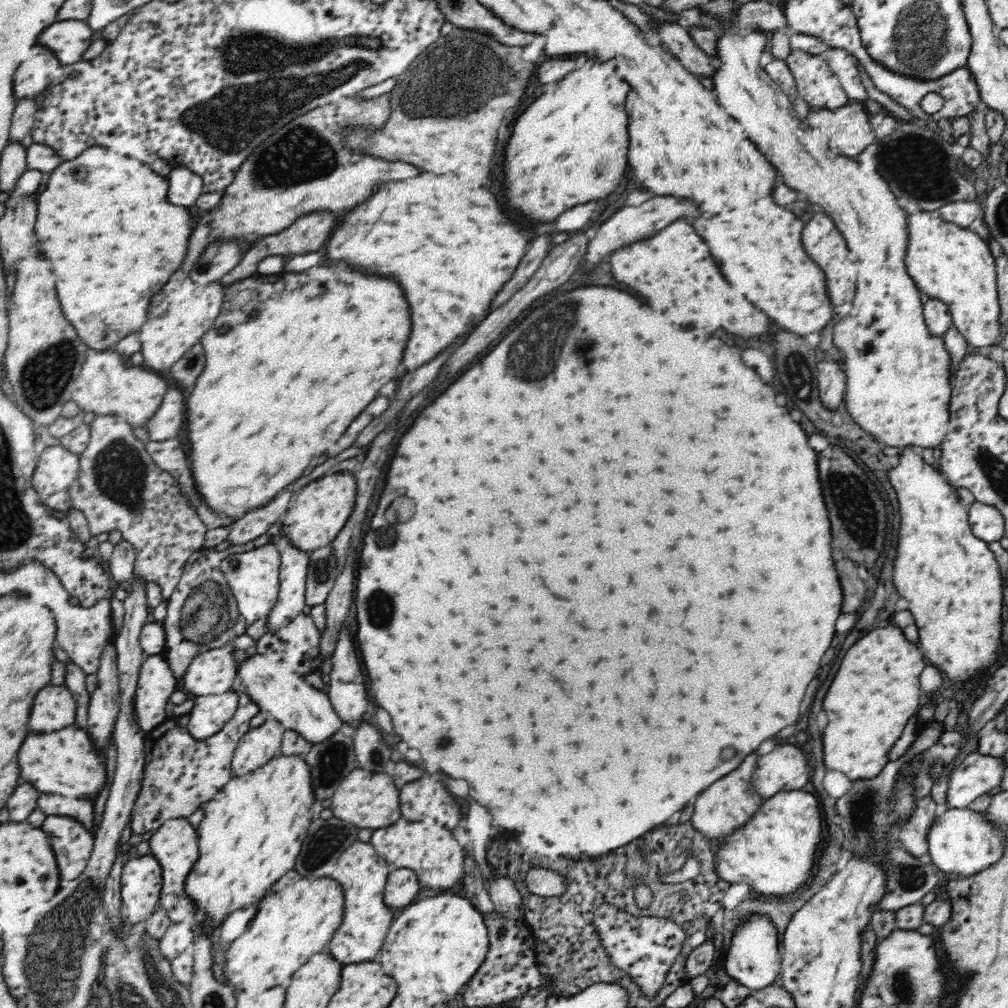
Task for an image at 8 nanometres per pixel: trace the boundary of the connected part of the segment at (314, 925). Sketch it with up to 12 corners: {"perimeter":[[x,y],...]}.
{"perimeter":[[332,877],[259,902],[223,974],[241,991],[291,984],[344,916]]}

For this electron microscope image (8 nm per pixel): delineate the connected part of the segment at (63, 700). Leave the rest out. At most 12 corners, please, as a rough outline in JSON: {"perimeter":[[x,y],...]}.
{"perimeter":[[65,686],[36,694],[28,728],[75,724],[76,700]]}

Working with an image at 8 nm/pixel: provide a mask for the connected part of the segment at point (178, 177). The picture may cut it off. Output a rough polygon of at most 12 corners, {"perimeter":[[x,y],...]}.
{"perimeter":[[186,167],[170,171],[172,204],[192,206],[202,177]]}

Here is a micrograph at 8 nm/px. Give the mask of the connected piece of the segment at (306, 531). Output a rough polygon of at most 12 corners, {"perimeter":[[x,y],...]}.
{"perimeter":[[331,471],[294,494],[280,520],[290,545],[330,545],[356,506],[353,472]]}

